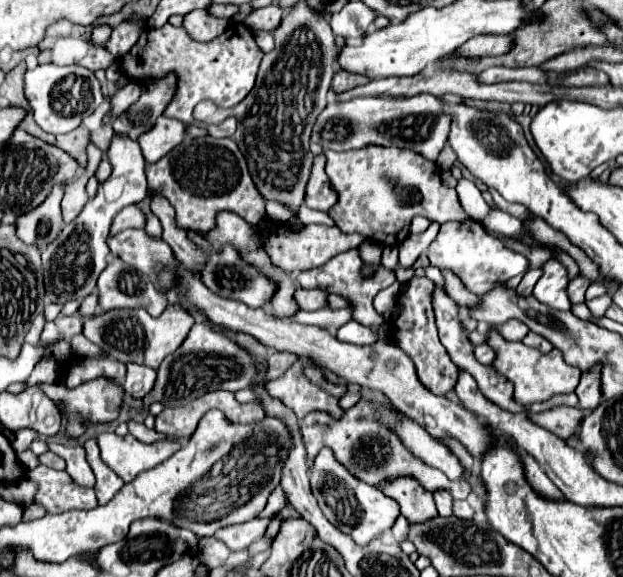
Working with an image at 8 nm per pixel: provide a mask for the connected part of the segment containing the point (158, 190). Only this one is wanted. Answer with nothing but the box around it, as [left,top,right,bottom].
[146,137,266,231]

